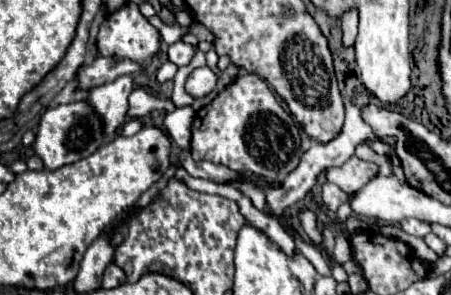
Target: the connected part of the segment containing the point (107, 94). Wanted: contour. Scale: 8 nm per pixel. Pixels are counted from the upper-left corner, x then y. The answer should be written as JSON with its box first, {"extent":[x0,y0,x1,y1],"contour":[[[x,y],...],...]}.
{"extent":[86,75,132,135],"contour":[[[124,75],[112,83],[104,83],[88,91],[86,101],[98,113],[106,135],[114,135],[126,123],[128,95],[132,93],[132,89],[132,75]]]}

